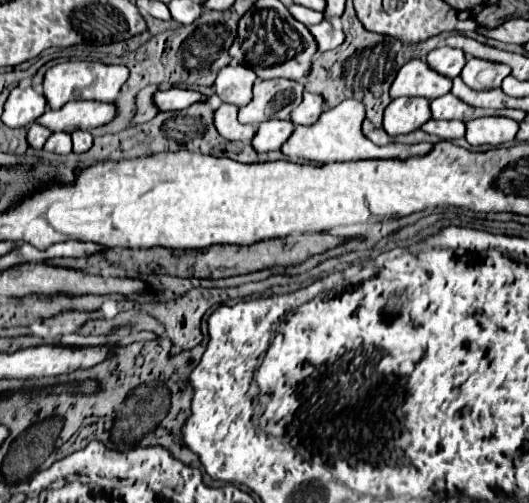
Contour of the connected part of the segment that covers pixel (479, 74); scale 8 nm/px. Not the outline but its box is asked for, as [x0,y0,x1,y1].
[460,59,510,91]

